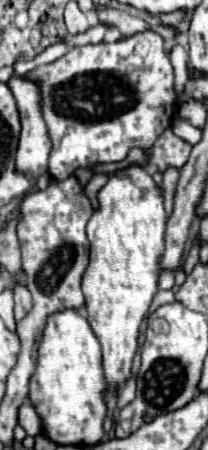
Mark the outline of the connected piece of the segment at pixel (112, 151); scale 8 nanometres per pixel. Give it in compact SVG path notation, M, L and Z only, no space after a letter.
M142 31L114 43L72 47L54 63L40 65L24 75L38 85L42 97L42 117L52 141L48 173L54 181L64 181L78 167L94 167L98 163L124 161L130 149L150 149L168 129L168 121L176 117L174 67L166 53L164 39L154 31Z

